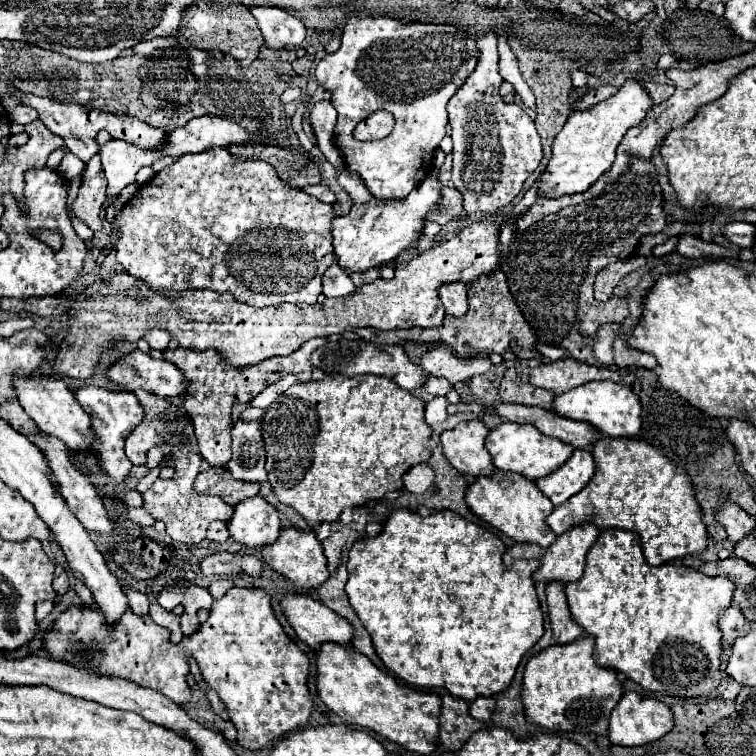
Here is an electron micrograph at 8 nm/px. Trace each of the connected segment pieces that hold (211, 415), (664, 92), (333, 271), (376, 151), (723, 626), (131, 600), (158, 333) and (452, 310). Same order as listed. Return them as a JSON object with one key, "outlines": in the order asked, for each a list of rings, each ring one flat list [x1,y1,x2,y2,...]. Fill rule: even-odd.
{"outlines":[[[316,338,306,342,300,350,284,356,284,358,268,358,268,362,260,362,256,366,246,366,246,368,228,368,228,370,214,370,206,376,206,380,198,386,188,388,186,398,184,398,184,408,192,418,194,424,194,434,198,443,198,448,202,458,210,466,224,466,230,458,230,408,236,402,250,402,256,394,264,390,266,376,270,372,296,372,308,376,312,372,312,366,308,366,308,358,314,352,314,348,326,344,326,338]],[[644,82,648,94,652,96,654,104,660,104,664,100,668,100,672,94,674,94,674,86,668,86,668,84,658,84,658,82]],[[332,262,332,266,324,272,322,278,322,294,326,298,338,298,338,296,348,296,350,292,354,292,354,282,350,280,348,274,344,274,344,270,340,270,340,266,336,266,336,262]],[[350,12,342,18,342,46,334,54,326,54,316,66,316,80,332,90,332,106,338,112,336,142,344,154,348,170,356,172,376,198,406,198,410,190,432,170,432,152,446,136,446,104,452,94,464,84,464,78,480,60,476,38,466,30,448,24,426,22,396,22,388,16,368,16],[376,110,388,110,396,118,390,136,374,142,358,142,352,136,356,124]],[[730,606,720,616,720,630,722,630,722,642,732,644,738,636,744,636,750,630,750,622,744,618,738,606]],[[120,580,120,586,126,592,126,598,128,598,128,604,130,604,132,612,138,614,138,616,146,616,148,614,148,606,150,606,150,598,144,592,138,592,132,586,128,586,124,580]],[[150,328,144,338,146,338,146,342,148,342,154,350,166,350,166,346,168,346,168,342,170,342,168,332,162,330,162,328]],[[462,282,444,284,440,288,440,300,446,308,446,314,452,314,456,318,464,316,468,312,468,288]]]}

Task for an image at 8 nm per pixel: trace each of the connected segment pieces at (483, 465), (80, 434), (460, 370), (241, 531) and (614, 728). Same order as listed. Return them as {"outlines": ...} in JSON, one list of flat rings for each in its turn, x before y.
{"outlines":[[[482,420,460,422,454,430,446,430,440,434,444,456,460,474,468,478,490,476,496,468,490,460,488,450,484,448,486,436,488,428]],[[30,376,30,378,16,378,14,382,18,400,24,406,26,414,36,422,44,434,52,434,60,438,72,452,90,452,92,448,92,424,90,414,76,402,74,392,64,384,62,378,56,376]],[[436,346,422,356,420,366,424,368,426,374,440,376,440,378,446,378,452,384,456,384,456,382,466,382,474,376,486,374,492,368,492,362,486,356,464,360,464,358,456,356,454,352,450,352,448,348]],[[262,496,246,498,234,506,234,516,228,522,230,536,248,548,274,544,280,534,278,510]],[[626,692,608,718,608,738,612,744,618,746,642,746,662,738,670,730,672,730,670,708,654,698,644,698,636,692]]]}

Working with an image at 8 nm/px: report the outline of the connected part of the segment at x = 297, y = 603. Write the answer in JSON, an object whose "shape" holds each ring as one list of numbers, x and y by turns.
{"shape":[[286,594,282,610,298,638,312,650,318,650,324,642,336,642,342,646,352,644,352,624,310,596]]}

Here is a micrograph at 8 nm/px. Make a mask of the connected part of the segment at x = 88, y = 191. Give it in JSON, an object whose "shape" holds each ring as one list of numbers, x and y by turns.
{"shape":[[94,154,94,158,86,164,86,170,82,174,82,184,72,204,72,212,76,218,80,218,95,232,103,228,102,220,98,216,98,208,106,200,107,186,108,182,102,169,100,156]]}

